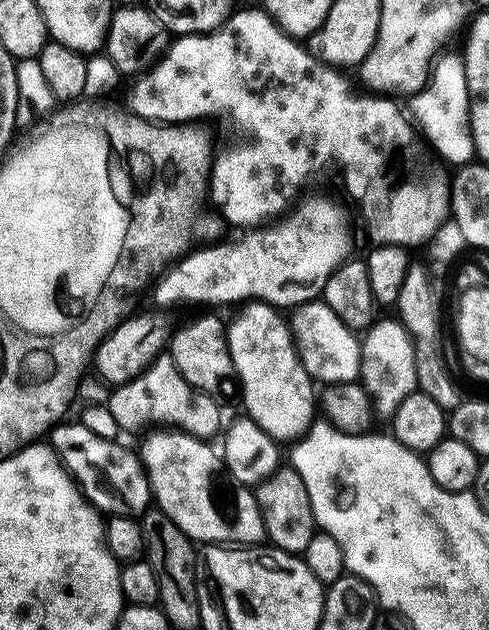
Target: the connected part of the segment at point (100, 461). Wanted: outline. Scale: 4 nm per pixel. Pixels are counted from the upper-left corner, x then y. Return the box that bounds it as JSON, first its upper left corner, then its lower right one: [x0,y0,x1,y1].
[48,423,152,515]

